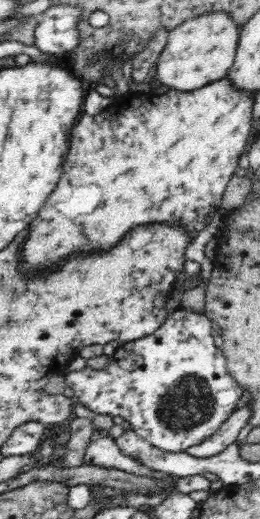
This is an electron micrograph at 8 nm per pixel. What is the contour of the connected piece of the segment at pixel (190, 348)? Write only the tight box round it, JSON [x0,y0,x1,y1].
[64,307,244,453]

